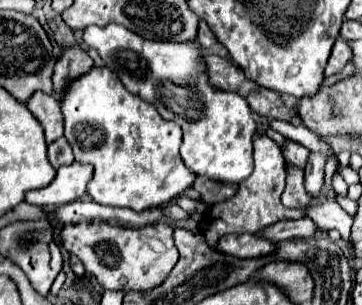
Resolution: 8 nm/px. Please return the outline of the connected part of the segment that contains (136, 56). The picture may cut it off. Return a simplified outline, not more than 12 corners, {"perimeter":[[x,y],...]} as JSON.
{"perimeter":[[121,24],[83,42],[131,94],[183,128],[197,176],[241,184],[257,126],[205,80],[197,44]]}

